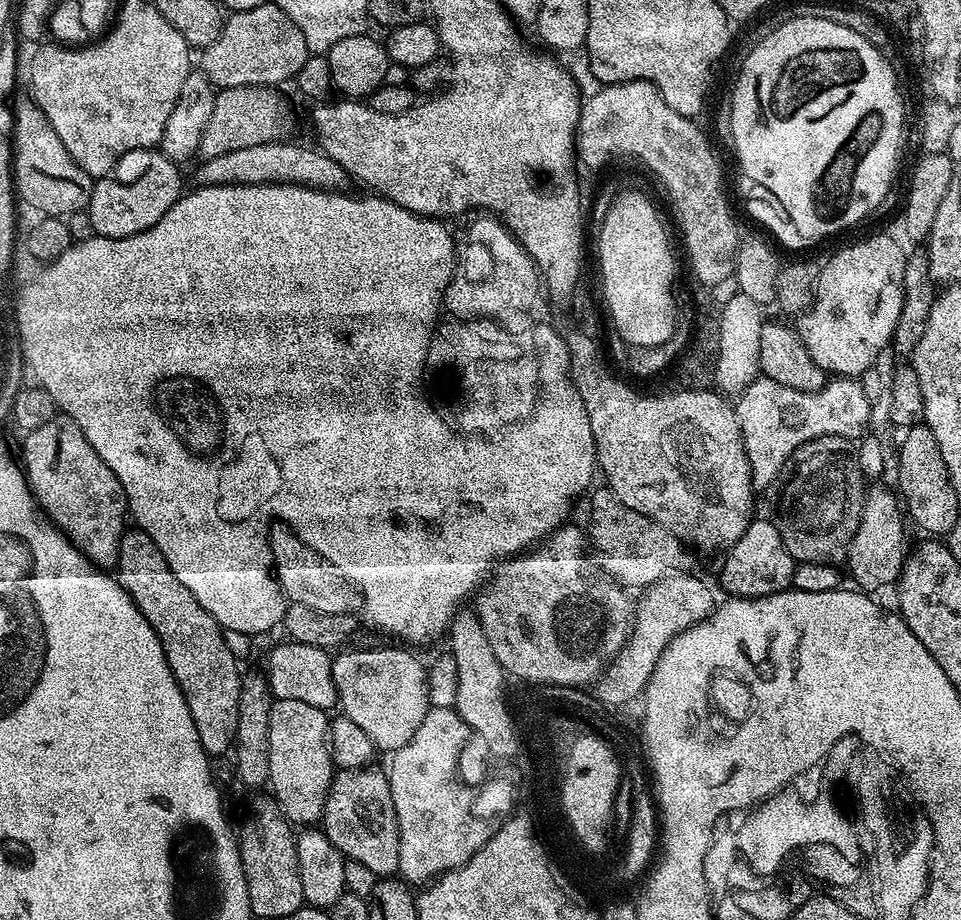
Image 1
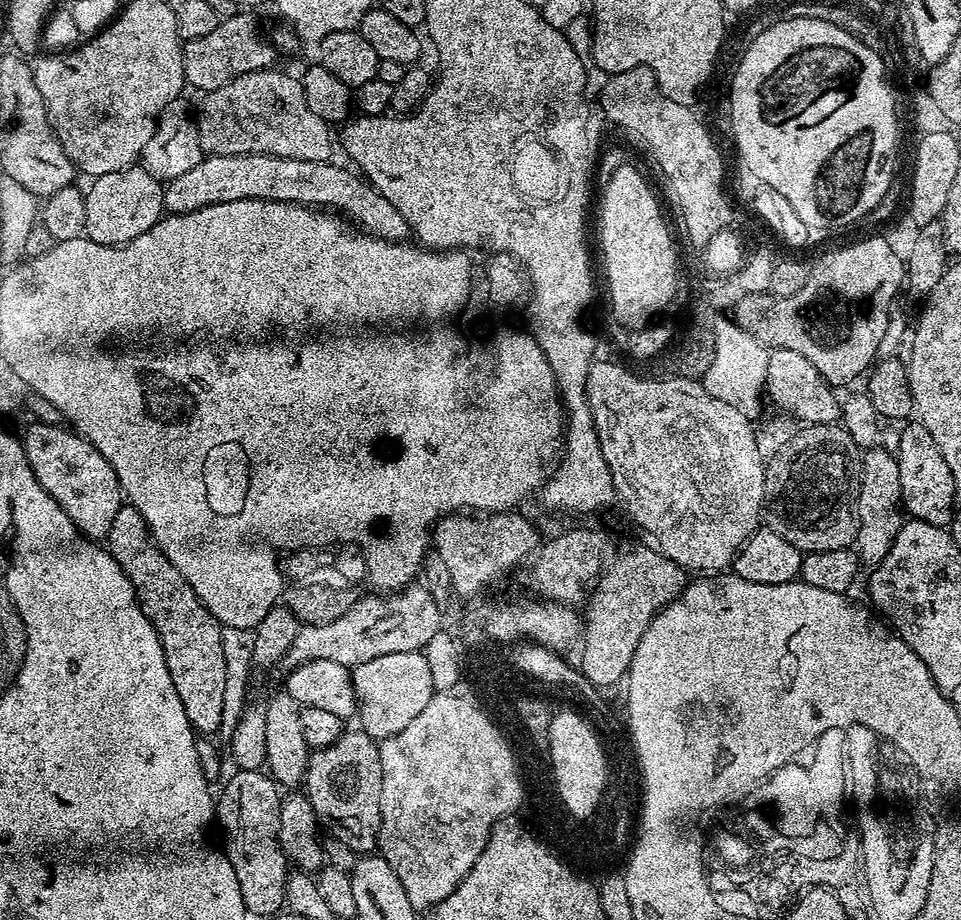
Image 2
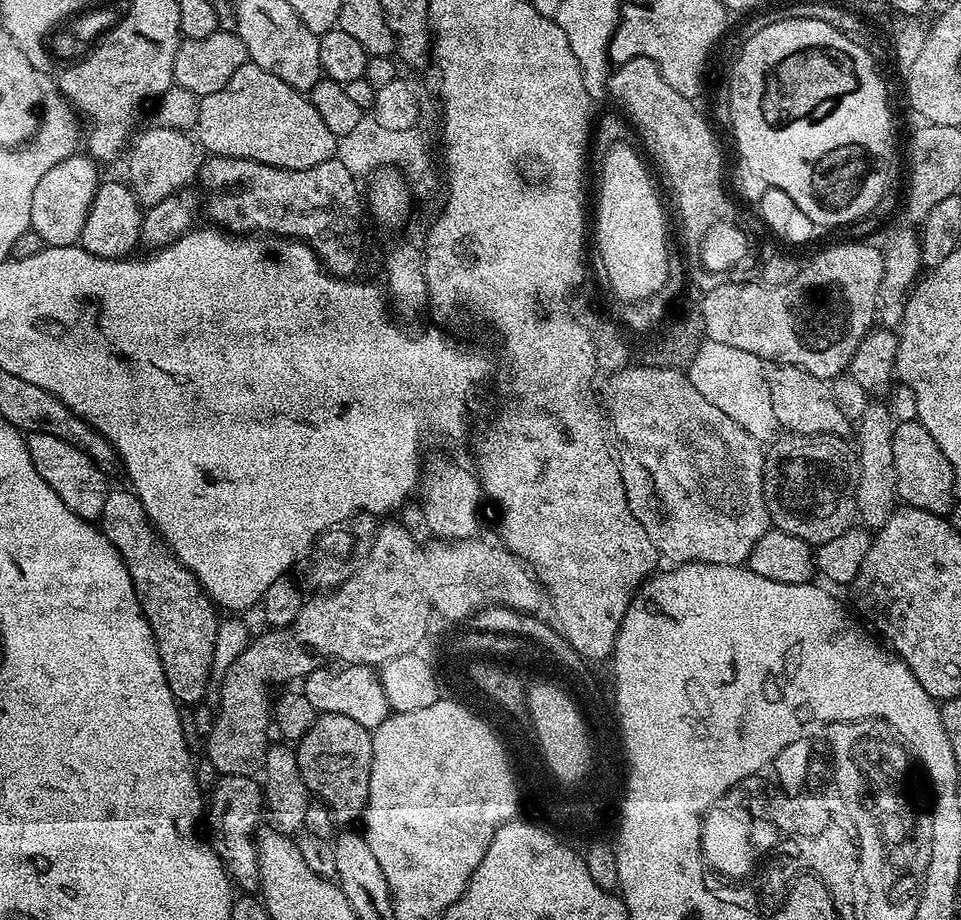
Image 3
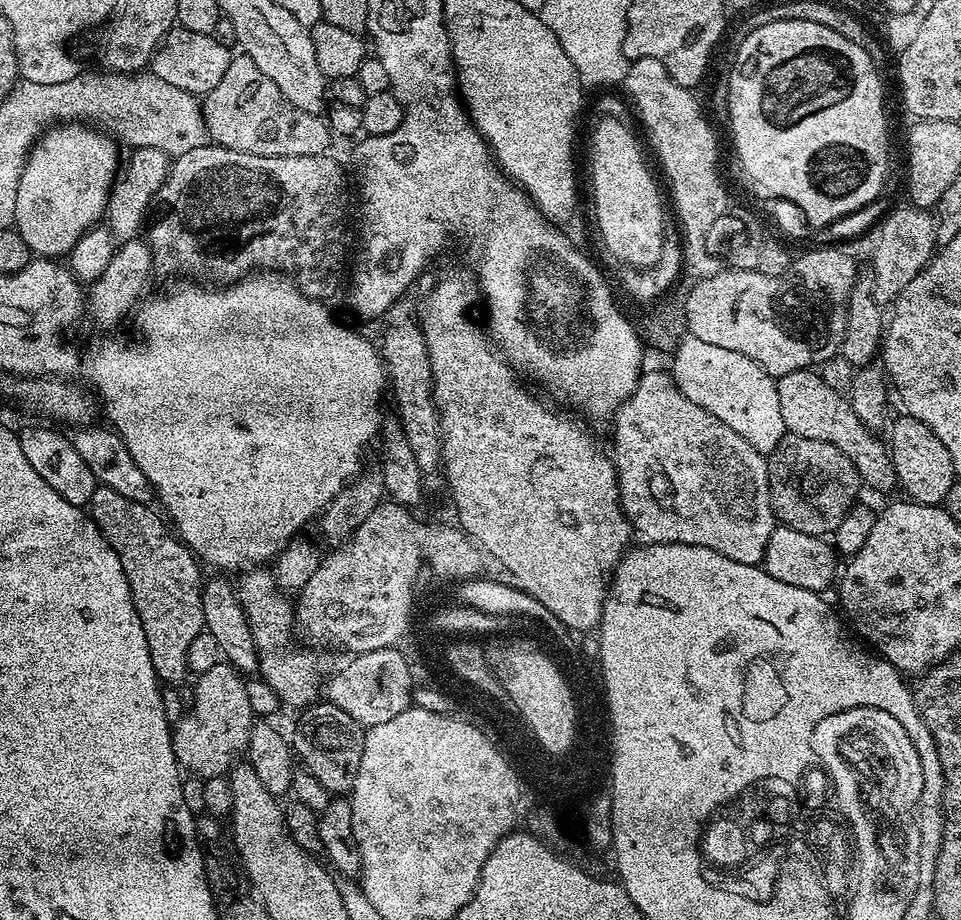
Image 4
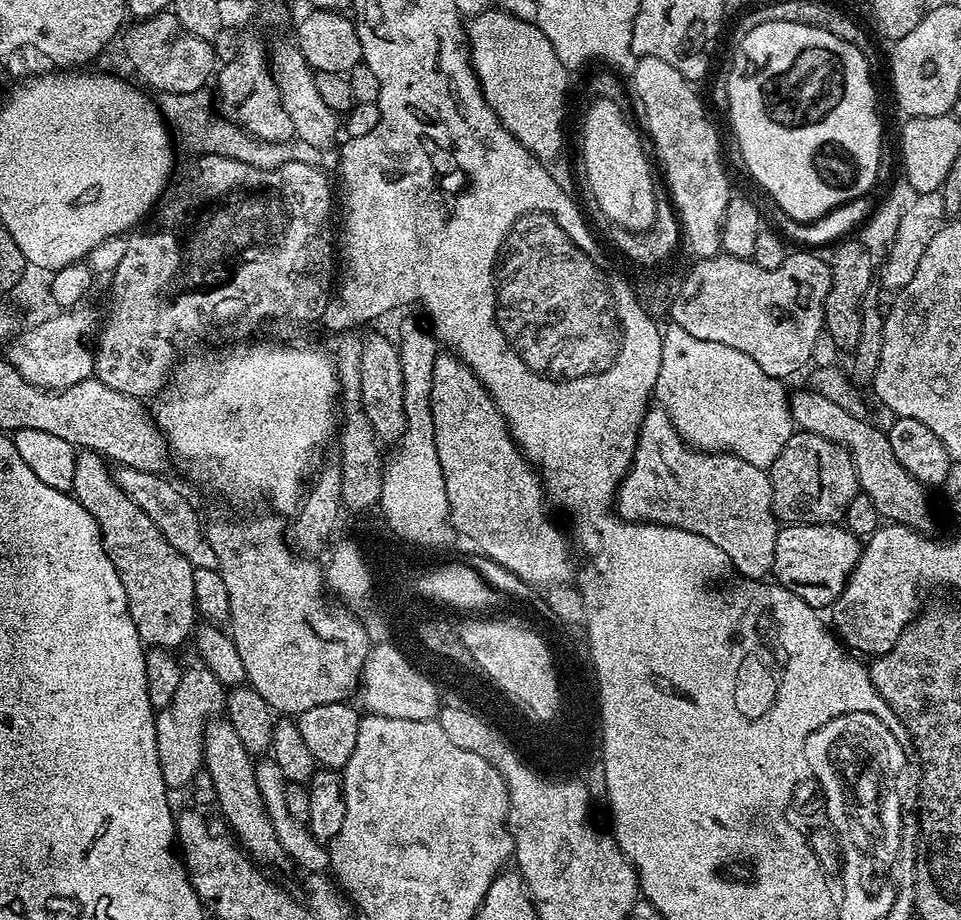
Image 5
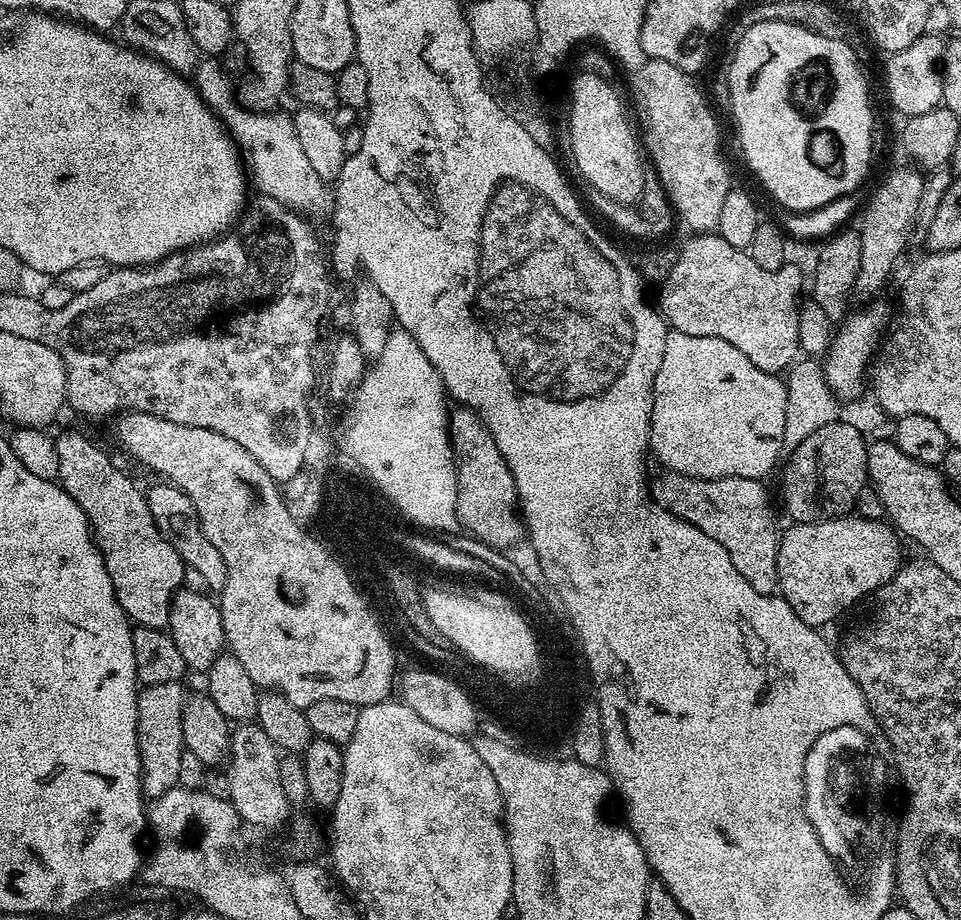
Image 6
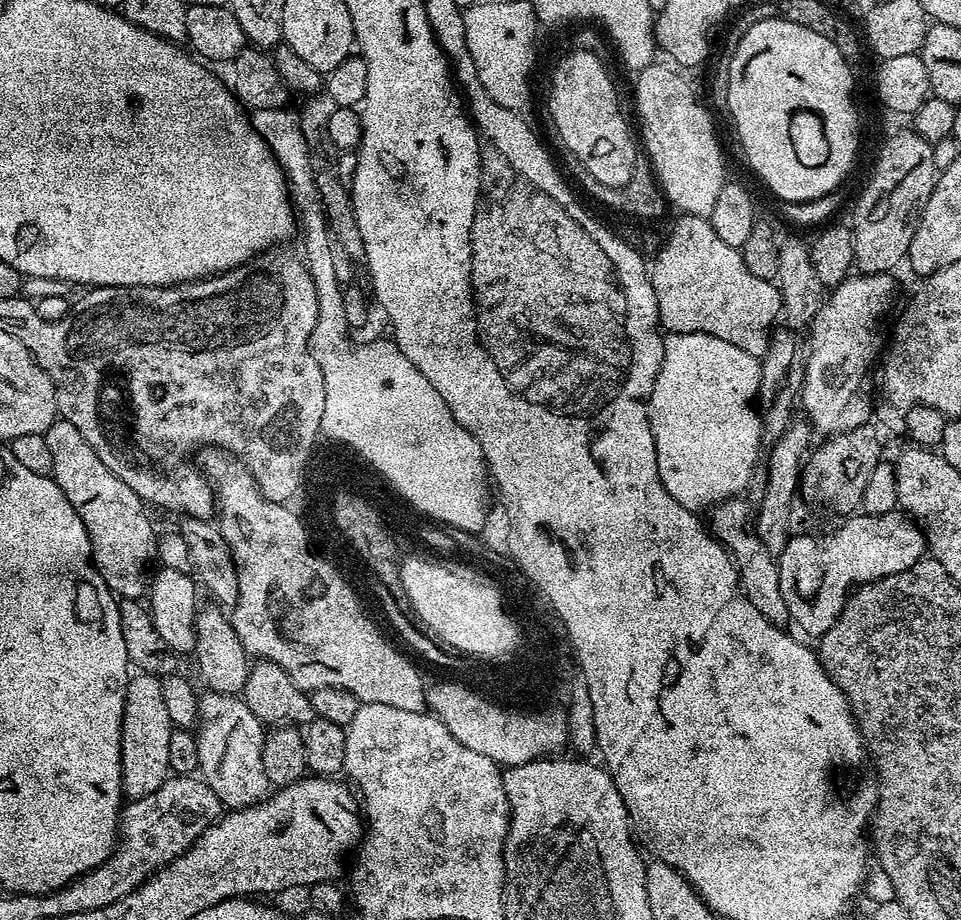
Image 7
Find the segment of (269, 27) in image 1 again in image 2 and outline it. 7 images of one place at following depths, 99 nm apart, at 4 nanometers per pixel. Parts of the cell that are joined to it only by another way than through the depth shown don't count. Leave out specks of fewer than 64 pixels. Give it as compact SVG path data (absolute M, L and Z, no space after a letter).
M237 11L235 16L223 17L210 30L210 34L202 38L194 38L184 44L182 54L182 70L184 71L184 83L189 89L197 88L200 94L207 94L218 90L218 86L226 86L234 78L242 74L250 74L254 70L273 67L277 62L277 49L273 41L268 40L260 33L256 25L255 15L247 11Z

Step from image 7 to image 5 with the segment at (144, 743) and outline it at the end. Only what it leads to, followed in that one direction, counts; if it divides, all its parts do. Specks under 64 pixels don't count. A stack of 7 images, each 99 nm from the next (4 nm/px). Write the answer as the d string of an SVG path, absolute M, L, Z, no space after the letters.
M195 666L188 668L182 674L178 682L178 690L174 693L174 698L170 706L159 709L156 714L156 737L158 738L158 762L162 766L162 778L170 790L176 788L187 789L191 780L200 769L204 768L204 725L210 718L216 718L225 711L226 708L226 686L209 668Z

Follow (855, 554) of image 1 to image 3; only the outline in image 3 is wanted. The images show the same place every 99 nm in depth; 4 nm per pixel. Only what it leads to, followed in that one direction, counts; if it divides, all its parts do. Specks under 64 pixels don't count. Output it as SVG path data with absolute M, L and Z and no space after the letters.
M870 402L854 428L854 448L858 453L856 473L856 515L869 530L878 530L898 507L896 475L894 474L894 430L897 421L884 402Z

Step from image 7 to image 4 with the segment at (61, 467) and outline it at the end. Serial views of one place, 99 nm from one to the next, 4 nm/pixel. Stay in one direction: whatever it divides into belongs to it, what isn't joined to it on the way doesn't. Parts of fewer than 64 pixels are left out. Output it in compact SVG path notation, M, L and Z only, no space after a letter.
M98 486L86 508L114 554L118 554L118 562L122 562L134 610L142 622L146 646L150 646L157 681L180 686L188 672L188 651L205 631L200 597L201 565L192 551L173 535L155 507L152 509L148 504L134 502L115 490Z

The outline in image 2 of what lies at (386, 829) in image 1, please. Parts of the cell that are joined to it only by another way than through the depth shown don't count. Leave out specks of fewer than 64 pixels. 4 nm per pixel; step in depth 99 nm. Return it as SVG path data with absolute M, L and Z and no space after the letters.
M362 730L355 731L341 732L340 737L333 744L315 749L309 755L308 772L303 778L302 788L310 806L314 806L319 827L327 835L346 842L346 846L350 846L350 850L354 850L357 854L372 854L378 848L382 822L382 758L379 743Z

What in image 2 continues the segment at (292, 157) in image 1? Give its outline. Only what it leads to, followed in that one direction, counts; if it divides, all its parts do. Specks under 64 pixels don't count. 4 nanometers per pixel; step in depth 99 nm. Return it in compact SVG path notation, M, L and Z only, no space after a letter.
M270 154L205 155L198 166L164 184L164 210L168 214L186 214L222 202L277 200L287 204L323 206L351 218L372 236L407 241L412 236L412 228L406 218L402 218L393 204L386 202L363 175L336 163L332 160L304 162L302 158L278 158Z

